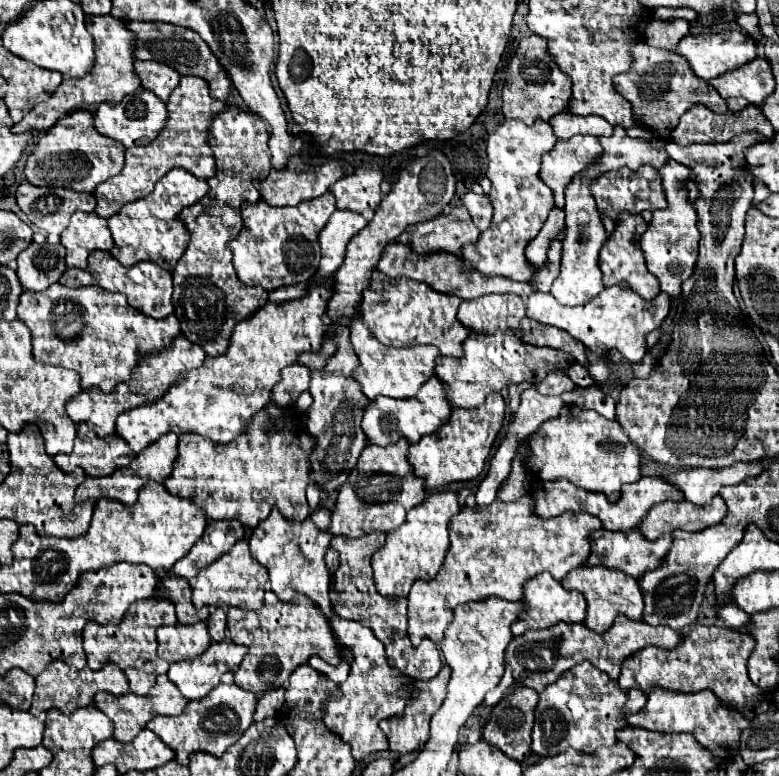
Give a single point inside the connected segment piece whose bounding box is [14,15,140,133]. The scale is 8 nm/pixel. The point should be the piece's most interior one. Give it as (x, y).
(113, 77)

